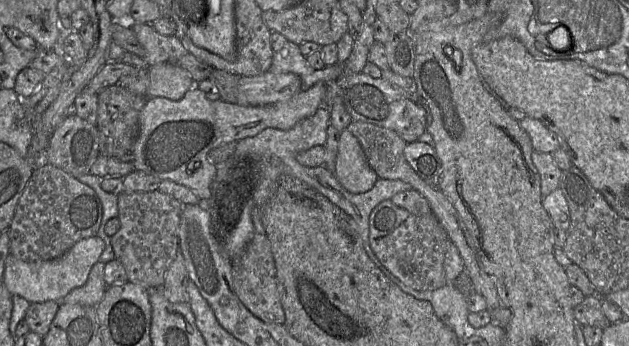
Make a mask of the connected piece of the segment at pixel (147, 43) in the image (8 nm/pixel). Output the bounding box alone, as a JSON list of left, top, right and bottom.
[131,23,188,67]

